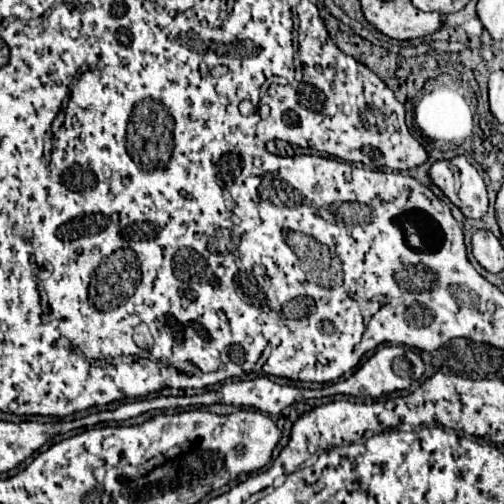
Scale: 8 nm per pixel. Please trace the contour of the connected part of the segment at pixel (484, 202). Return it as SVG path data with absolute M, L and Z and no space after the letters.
M464 158L434 162L428 171L430 182L462 210L466 218L482 218L488 210L488 192L478 170Z

